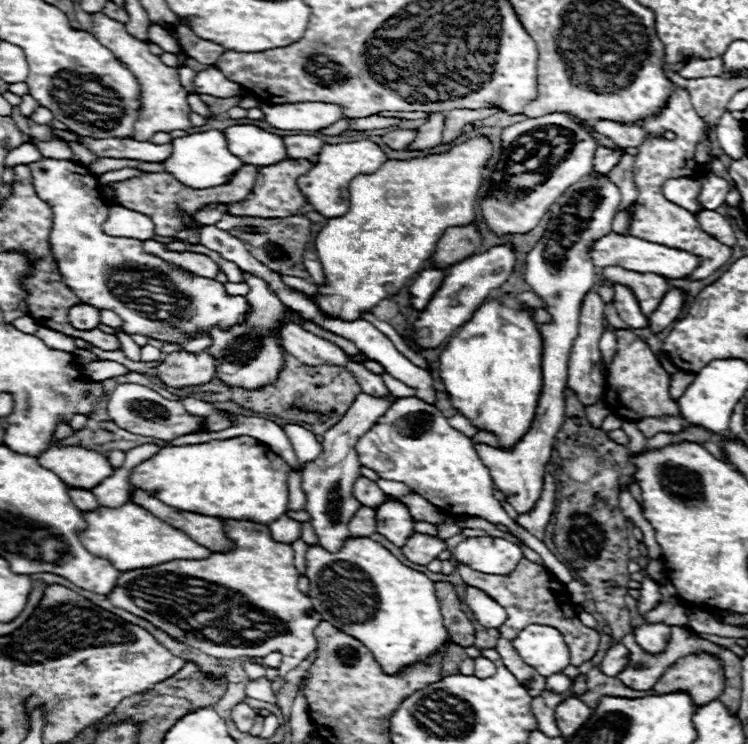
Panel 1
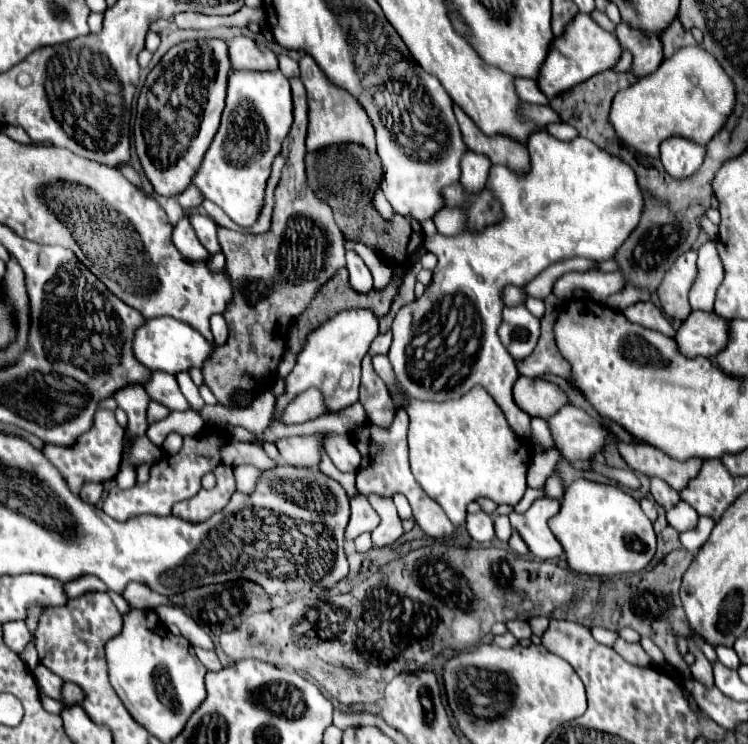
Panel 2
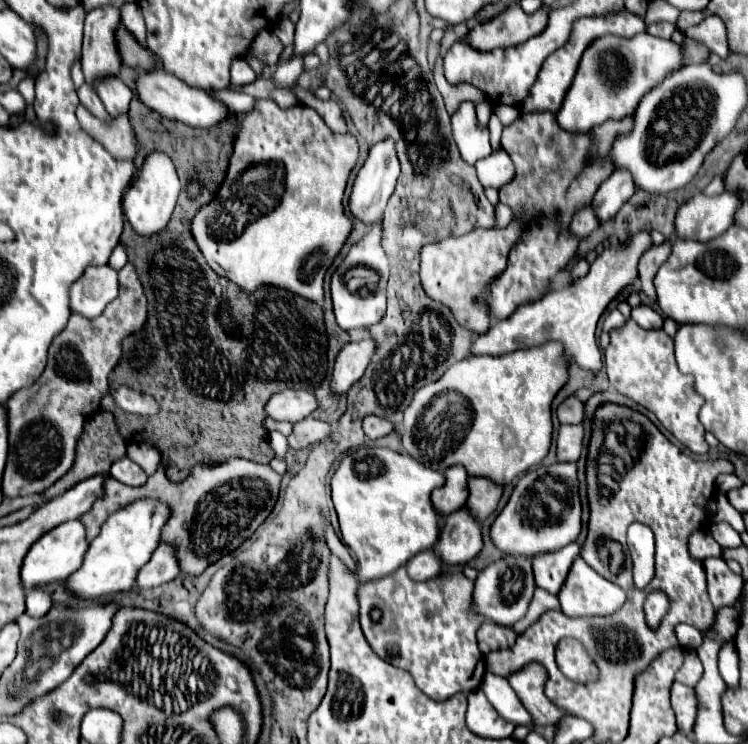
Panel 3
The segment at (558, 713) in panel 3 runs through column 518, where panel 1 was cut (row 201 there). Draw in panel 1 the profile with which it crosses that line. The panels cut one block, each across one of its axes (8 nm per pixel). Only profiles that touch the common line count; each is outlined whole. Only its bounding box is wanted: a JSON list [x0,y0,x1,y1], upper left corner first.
[662,178,704,214]

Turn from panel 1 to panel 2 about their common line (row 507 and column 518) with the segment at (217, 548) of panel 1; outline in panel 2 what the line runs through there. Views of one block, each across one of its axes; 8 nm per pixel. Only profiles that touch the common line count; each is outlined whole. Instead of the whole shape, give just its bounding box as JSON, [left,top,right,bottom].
[454,106,530,170]

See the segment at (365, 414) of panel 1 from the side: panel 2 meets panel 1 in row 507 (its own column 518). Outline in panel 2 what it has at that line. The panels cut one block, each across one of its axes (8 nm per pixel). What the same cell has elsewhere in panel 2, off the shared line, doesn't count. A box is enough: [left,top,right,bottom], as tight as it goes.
[498,306,540,360]

